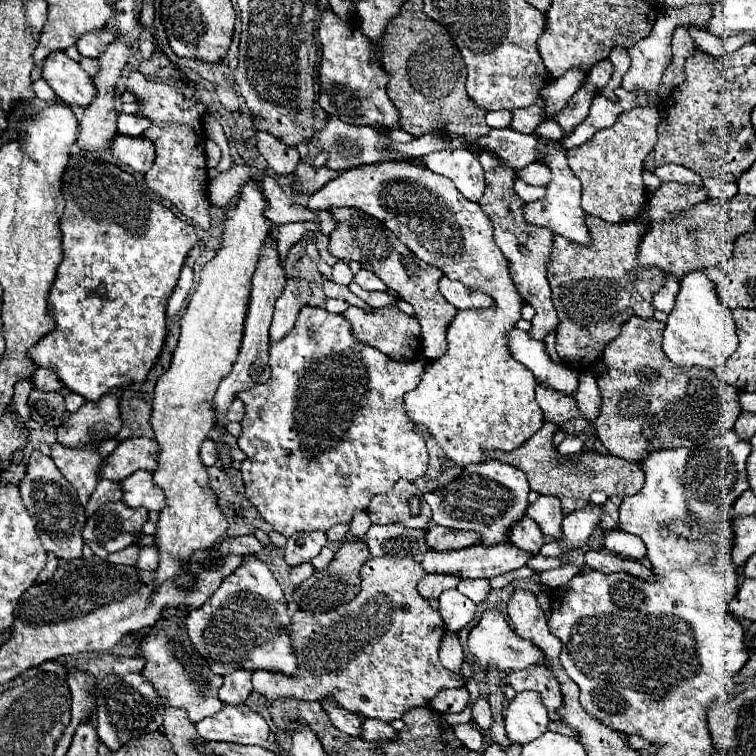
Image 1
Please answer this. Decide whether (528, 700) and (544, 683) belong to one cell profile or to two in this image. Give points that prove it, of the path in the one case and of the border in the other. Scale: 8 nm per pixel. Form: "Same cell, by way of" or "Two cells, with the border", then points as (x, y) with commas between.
Two cells, with the border (517, 692), (523, 692), (526, 690), (538, 691), (539, 695), (541, 695), (541, 697), (543, 698), (544, 704), (547, 706), (550, 721)

